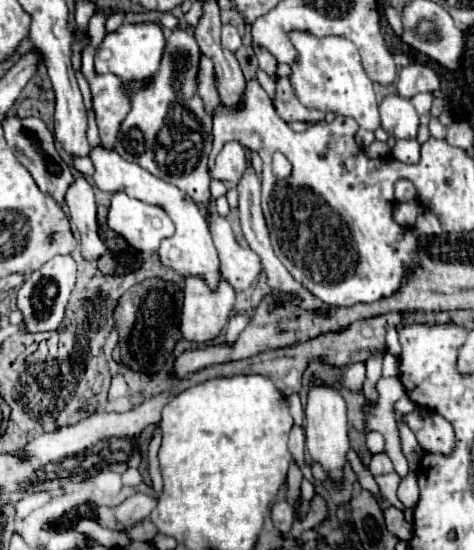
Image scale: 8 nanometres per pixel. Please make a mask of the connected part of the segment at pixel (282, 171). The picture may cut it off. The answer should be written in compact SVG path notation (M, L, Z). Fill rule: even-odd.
M274 153L272 169L274 169L274 175L276 175L278 179L286 179L286 177L290 177L290 173L292 173L292 165L290 165L290 161L288 161L282 153Z

